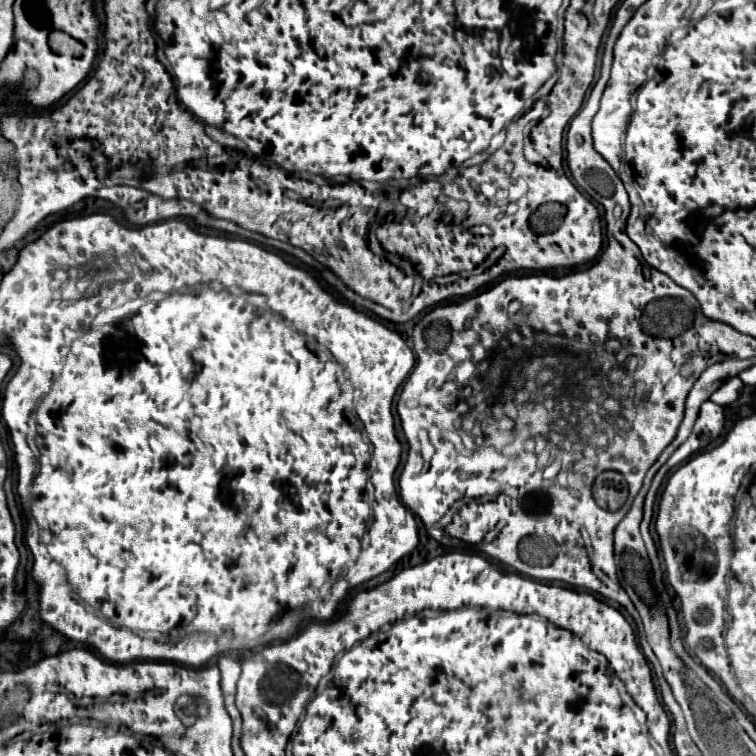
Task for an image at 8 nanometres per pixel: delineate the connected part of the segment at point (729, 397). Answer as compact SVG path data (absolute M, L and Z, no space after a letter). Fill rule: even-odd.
M730 377L730 379L726 379L722 383L722 387L718 391L714 391L710 395L710 401L718 403L718 405L728 405L728 403L732 403L732 401L738 399L742 387L744 387L744 383L740 383L738 377Z

